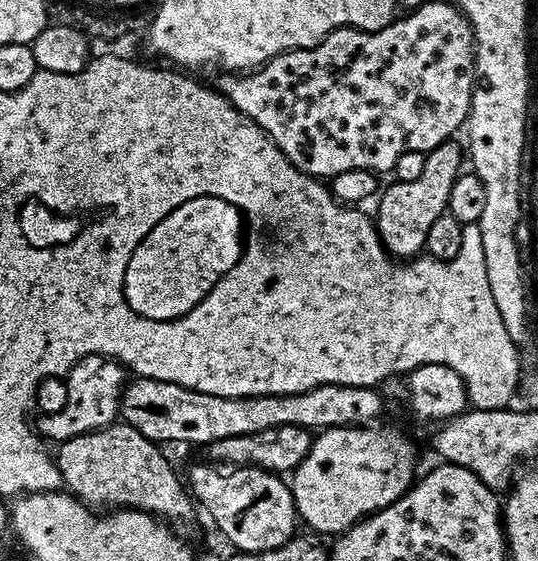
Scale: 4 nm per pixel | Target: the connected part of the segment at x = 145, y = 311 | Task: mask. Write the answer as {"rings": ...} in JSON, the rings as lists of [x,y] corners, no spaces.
{"rings":[[[197,196],[169,212],[137,244],[125,268],[123,294],[133,312],[149,320],[180,318],[219,290],[219,282],[239,266],[247,246],[255,246],[255,218],[247,218],[229,200]]]}

